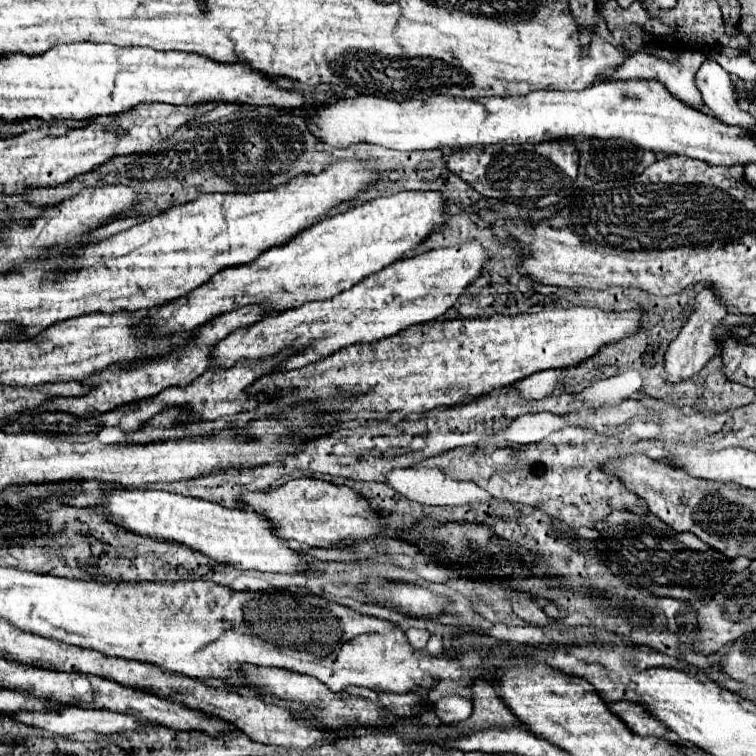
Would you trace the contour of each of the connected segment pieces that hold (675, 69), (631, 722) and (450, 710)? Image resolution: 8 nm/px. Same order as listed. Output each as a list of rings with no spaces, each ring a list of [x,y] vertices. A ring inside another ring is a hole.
[[[640,51],[640,53],[636,53],[636,55],[630,55],[628,59],[626,59],[626,65],[624,67],[620,67],[620,69],[606,69],[602,73],[602,77],[605,80],[628,80],[632,79],[632,77],[636,77],[636,79],[656,79],[656,81],[660,81],[676,99],[680,99],[682,103],[686,103],[686,105],[690,105],[690,107],[694,107],[694,109],[702,109],[704,107],[704,101],[702,101],[702,97],[700,97],[700,91],[694,87],[696,83],[694,83],[694,75],[696,75],[696,69],[700,69],[700,65],[702,65],[702,61],[706,59],[706,55],[704,53],[700,53],[700,51],[684,51],[684,53],[680,53],[678,55],[678,59],[674,59],[674,61],[664,61],[664,59],[658,59],[658,57],[654,57],[654,55],[650,55],[650,53],[646,53],[646,51]]]
[[[614,701],[614,703],[606,703],[606,705],[638,737],[662,737],[666,733],[666,725],[656,721],[638,703],[632,703],[632,701]]]
[[[448,695],[444,699],[440,699],[434,705],[434,713],[440,717],[440,721],[444,723],[456,723],[456,721],[464,721],[470,717],[472,713],[472,701],[458,697],[458,695]]]

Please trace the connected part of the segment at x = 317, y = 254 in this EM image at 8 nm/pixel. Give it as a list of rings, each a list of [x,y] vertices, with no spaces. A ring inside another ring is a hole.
[[[400,191],[394,195],[372,199],[368,203],[350,207],[344,213],[332,215],[326,221],[312,225],[310,229],[306,229],[304,233],[300,233],[298,237],[288,241],[288,245],[278,245],[274,249],[268,249],[260,257],[256,257],[256,261],[252,261],[248,265],[222,269],[206,285],[200,285],[200,289],[194,289],[192,293],[188,293],[176,301],[170,301],[170,303],[150,309],[148,321],[144,321],[144,325],[148,325],[148,329],[152,329],[152,333],[156,333],[156,335],[168,335],[174,331],[196,329],[196,325],[204,325],[206,321],[210,321],[216,315],[222,315],[226,311],[232,311],[232,309],[244,307],[244,305],[252,305],[252,303],[264,301],[268,305],[272,305],[272,311],[284,311],[284,309],[300,307],[308,301],[330,299],[330,297],[354,287],[368,275],[378,273],[384,267],[400,261],[408,251],[418,249],[418,245],[424,243],[430,237],[430,233],[434,233],[436,227],[444,225],[448,221],[448,217],[450,217],[448,203],[440,191]]]

